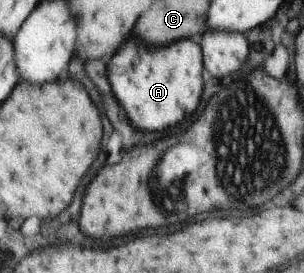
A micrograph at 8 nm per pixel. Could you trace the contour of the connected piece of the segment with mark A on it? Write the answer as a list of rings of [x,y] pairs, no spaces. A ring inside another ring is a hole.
[[[128,39],[128,43],[122,44],[118,53],[111,57],[110,65],[108,65],[112,94],[125,111],[131,126],[138,131],[142,131],[142,133],[156,133],[156,131],[164,131],[164,129],[182,125],[184,121],[188,121],[198,111],[200,97],[202,97],[202,91],[204,91],[204,77],[202,77],[204,73],[202,71],[204,71],[203,47],[192,39],[172,42],[166,47],[152,48],[152,51],[144,49],[144,45],[140,45],[136,39]],[[136,47],[142,49],[142,51],[138,51],[140,61],[136,59],[132,63],[133,58],[137,57]]]

